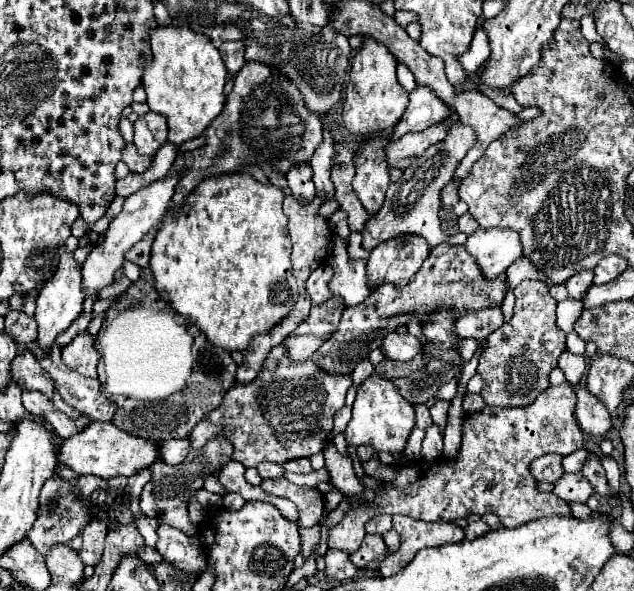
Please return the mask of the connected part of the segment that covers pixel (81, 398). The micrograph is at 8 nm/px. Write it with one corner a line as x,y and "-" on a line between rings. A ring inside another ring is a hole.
18,344
18,352
30,350
34,356
38,356
40,366
50,374
50,378
56,384
56,390
60,392
62,400
76,408
80,414
88,416
90,420
104,420
110,422
116,410
116,404
108,400
100,392
100,382
94,378
80,376
74,370
68,370
60,358
60,348
54,344
48,358
40,358
40,350
36,344

